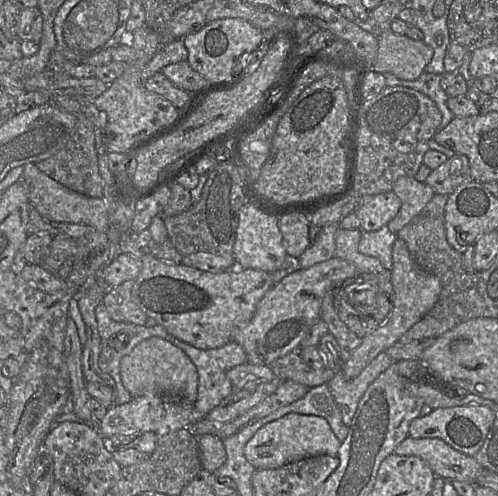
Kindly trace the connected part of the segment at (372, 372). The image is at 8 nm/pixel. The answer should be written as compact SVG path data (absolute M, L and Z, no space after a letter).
M383 351L351 380L344 376L342 369L335 371L328 386L340 409L342 421L347 427L350 426L359 401L369 385L393 362L386 351Z

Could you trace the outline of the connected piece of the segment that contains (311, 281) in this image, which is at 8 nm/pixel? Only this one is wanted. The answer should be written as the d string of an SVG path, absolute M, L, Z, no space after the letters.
M334 256L307 269L296 269L273 285L259 301L249 323L234 330L232 341L244 348L246 363L270 366L274 360L298 350L303 337L321 319L320 309L326 291L337 288L358 273L353 263Z

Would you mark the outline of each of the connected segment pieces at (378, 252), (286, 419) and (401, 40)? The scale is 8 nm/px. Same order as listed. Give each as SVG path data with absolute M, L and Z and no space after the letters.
M387 225L373 232L362 231L358 251L377 258L386 270L391 271L392 247L396 239L397 235L392 233Z
M290 412L262 426L246 443L244 454L256 469L276 469L304 458L336 456L340 445L325 418Z
M385 31L378 37L379 46L372 70L392 73L401 80L416 80L432 60L434 50L423 40Z

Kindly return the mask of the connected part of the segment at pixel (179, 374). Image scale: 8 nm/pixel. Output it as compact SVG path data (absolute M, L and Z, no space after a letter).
M160 337L141 341L120 360L120 375L131 397L147 394L180 397L191 403L197 399L199 376L191 359L179 347Z

